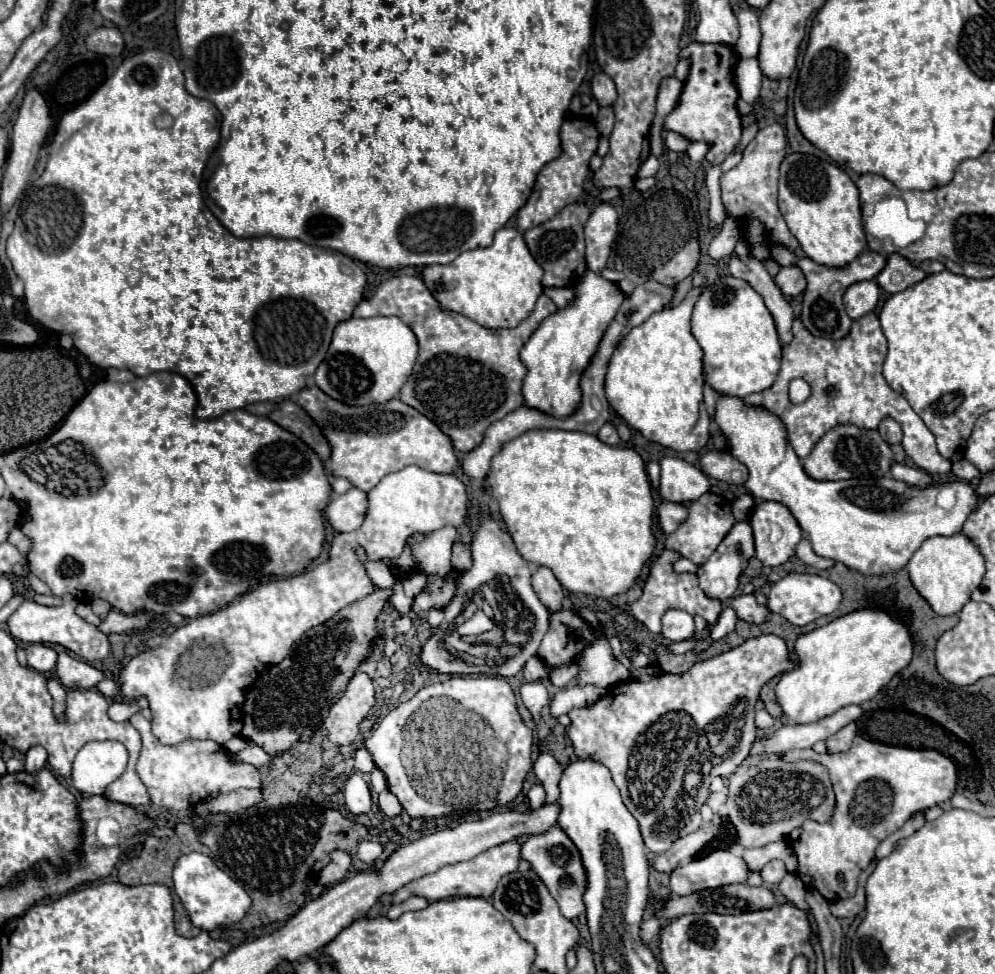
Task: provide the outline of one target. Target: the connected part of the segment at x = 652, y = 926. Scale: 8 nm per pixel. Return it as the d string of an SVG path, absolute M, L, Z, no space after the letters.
M651 917L649 921L643 921L643 925L641 925L641 937L645 939L645 943L649 943L659 931L661 931L661 919L659 917Z

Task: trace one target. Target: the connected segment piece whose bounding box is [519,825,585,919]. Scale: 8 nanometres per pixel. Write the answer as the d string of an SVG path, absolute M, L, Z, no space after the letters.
M555 825L545 833L519 839L519 843L521 843L521 859L525 859L533 867L533 871L541 877L541 881L547 885L547 889L559 903L561 913L567 919L575 919L581 913L585 913L585 905L581 899L585 891L585 869L581 867L581 857L577 847L573 847L573 841Z

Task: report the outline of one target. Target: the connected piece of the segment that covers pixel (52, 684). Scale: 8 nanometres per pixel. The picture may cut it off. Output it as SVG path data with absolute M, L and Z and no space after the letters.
M49 679L49 693L53 697L53 709L55 711L61 711L65 707L65 695L67 695L67 689L57 681L57 679Z

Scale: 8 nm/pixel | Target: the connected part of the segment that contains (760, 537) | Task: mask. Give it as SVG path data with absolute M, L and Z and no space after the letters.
M757 503L749 521L755 537L755 557L763 565L779 567L795 555L795 547L803 533L783 503Z

